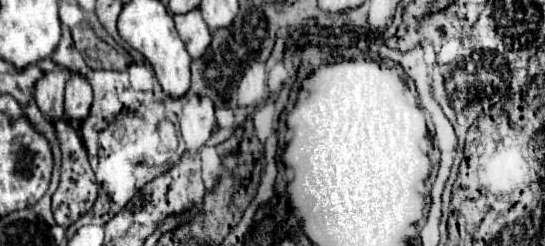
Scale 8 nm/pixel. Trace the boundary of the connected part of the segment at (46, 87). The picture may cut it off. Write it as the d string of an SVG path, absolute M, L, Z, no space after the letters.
M54 66L46 72L46 76L36 86L36 102L42 114L50 118L50 122L58 122L64 118L64 70Z

